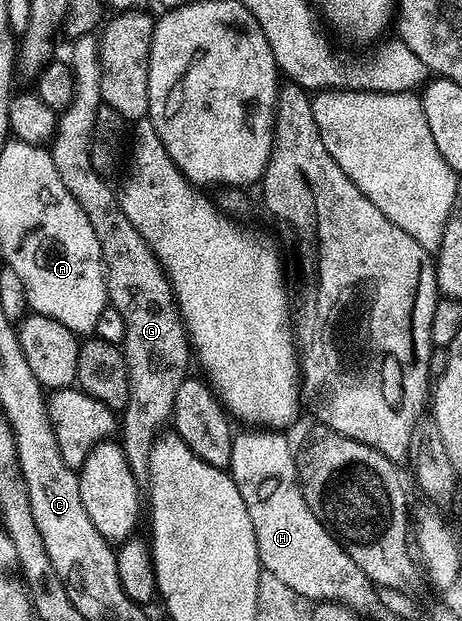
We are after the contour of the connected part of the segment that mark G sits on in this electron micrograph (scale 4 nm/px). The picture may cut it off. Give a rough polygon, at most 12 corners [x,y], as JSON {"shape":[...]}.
{"shape":[[71,41],[74,96],[50,141],[126,322],[118,443],[137,484],[189,379],[160,260],[90,162],[100,41]]}

